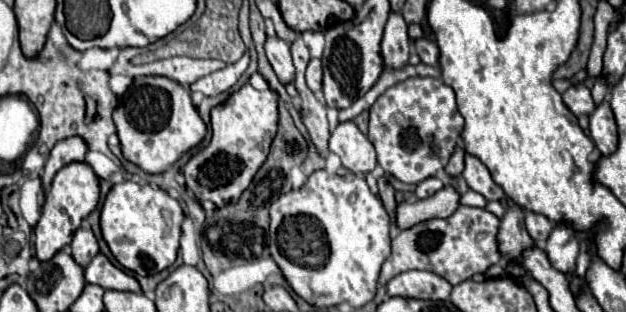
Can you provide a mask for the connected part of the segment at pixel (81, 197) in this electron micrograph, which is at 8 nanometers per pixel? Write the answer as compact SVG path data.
M71 162L63 166L55 178L49 194L45 196L45 204L41 208L41 218L33 228L35 234L35 258L39 262L51 260L63 246L67 246L73 238L73 232L81 226L81 220L97 206L99 200L99 178L93 174L91 166L85 162Z

